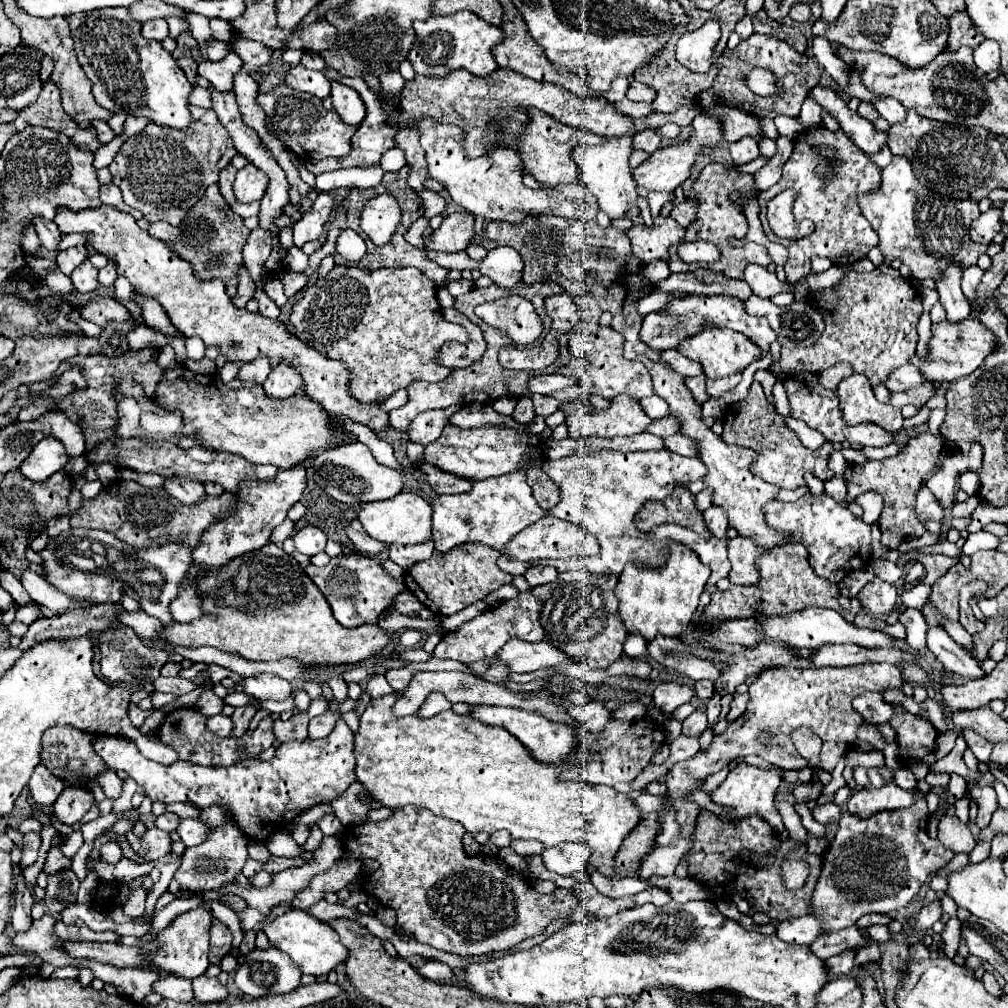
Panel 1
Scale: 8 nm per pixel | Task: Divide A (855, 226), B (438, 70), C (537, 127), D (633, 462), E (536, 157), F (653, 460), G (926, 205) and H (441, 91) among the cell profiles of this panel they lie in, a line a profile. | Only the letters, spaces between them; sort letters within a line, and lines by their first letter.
A
B
C E
D F
G
H

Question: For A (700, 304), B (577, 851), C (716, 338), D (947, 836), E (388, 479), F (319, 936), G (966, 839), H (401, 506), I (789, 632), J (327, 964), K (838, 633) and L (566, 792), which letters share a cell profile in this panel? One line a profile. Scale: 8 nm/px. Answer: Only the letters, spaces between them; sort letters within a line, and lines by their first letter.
A
B
C
D G
E
F J
H
I K
L

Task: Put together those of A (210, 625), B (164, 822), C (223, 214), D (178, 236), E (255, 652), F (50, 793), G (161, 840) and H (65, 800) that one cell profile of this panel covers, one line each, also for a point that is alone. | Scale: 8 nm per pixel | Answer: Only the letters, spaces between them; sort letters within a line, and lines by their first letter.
A E
B
C D
F
G
H

